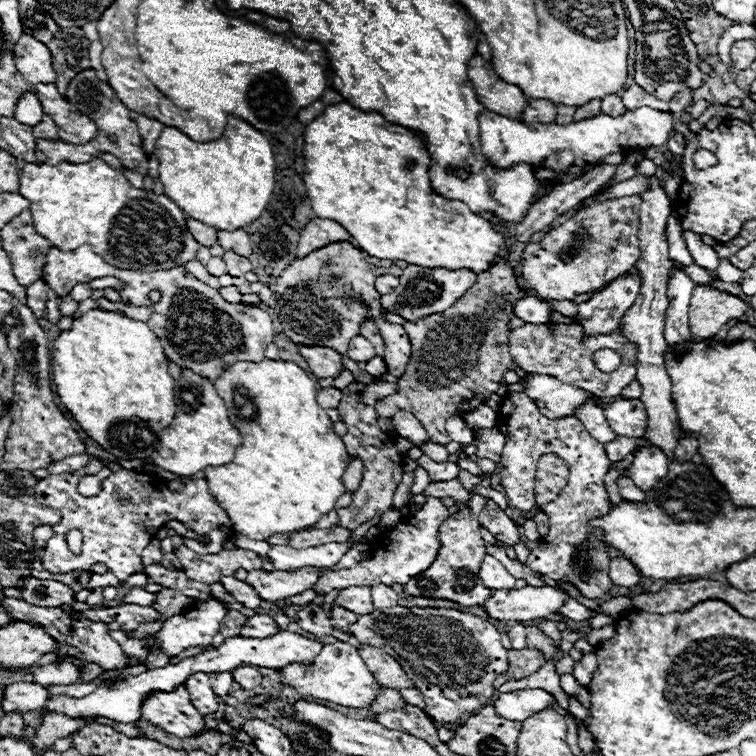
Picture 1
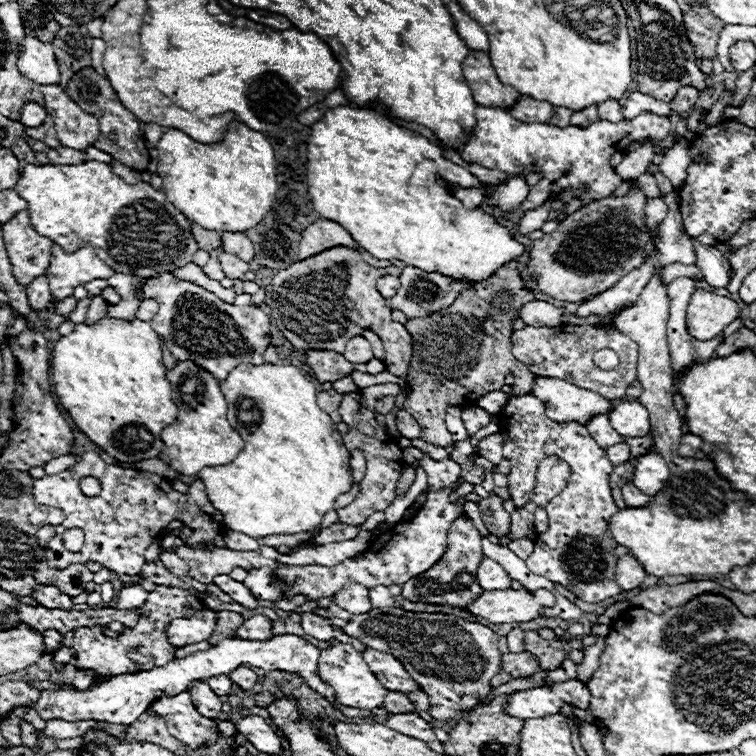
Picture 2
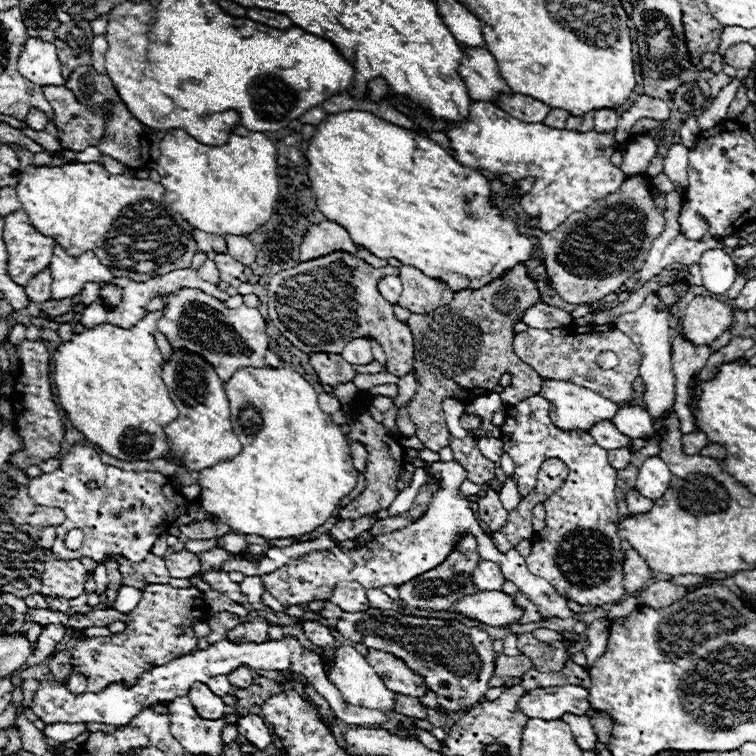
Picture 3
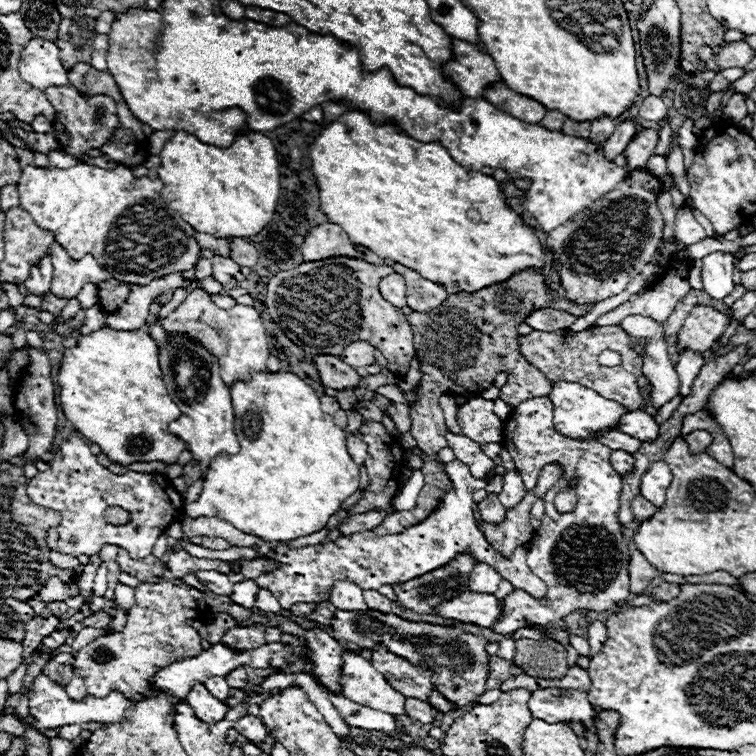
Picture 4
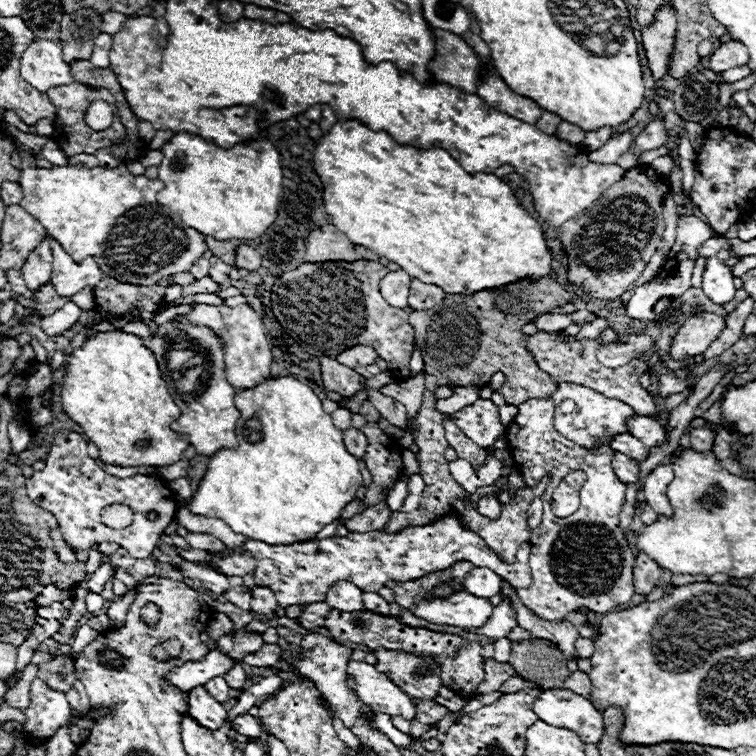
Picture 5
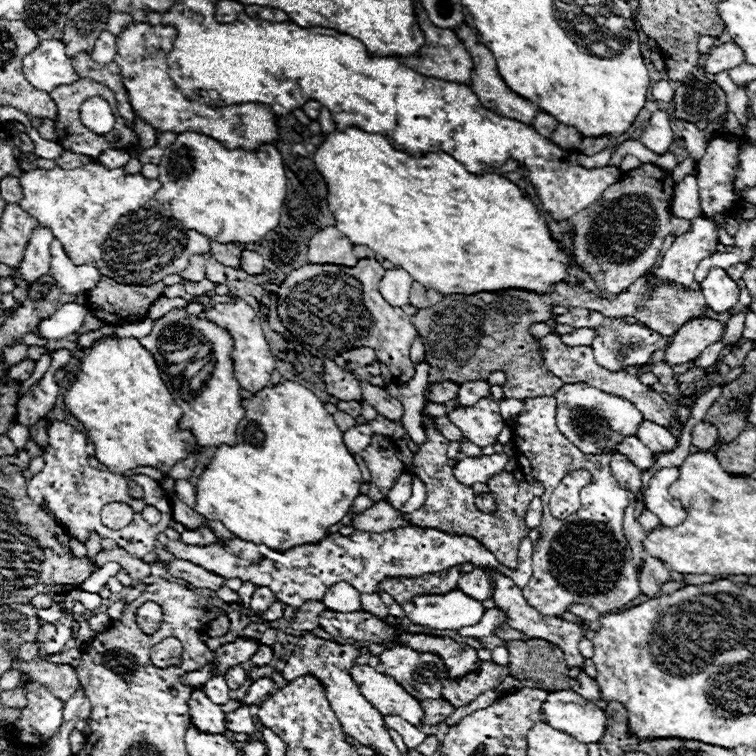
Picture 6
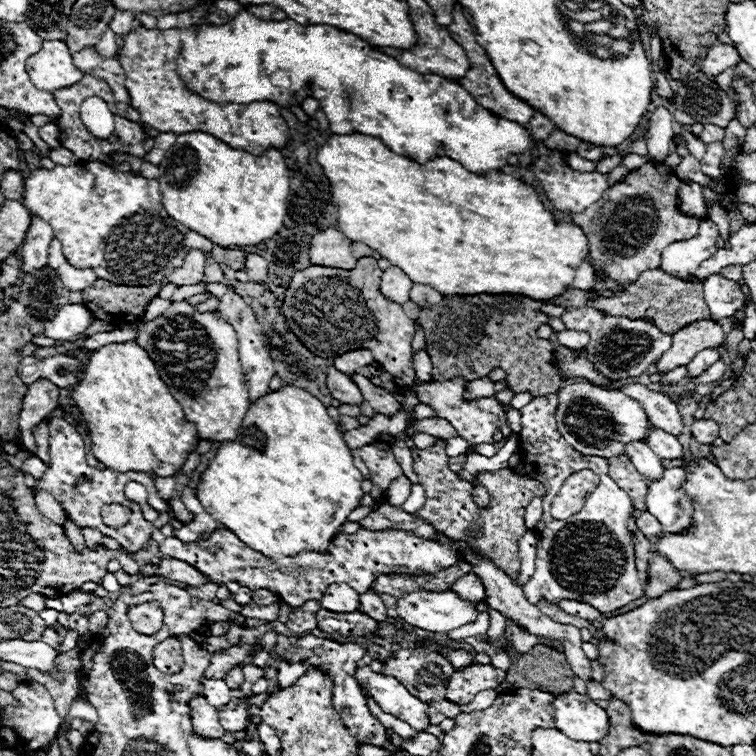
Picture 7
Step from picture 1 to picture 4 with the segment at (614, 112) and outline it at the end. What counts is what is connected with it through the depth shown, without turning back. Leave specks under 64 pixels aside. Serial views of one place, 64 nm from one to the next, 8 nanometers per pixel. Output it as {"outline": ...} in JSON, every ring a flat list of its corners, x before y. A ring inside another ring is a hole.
{"outline":[[600,116,598,120,592,122,592,132,590,132,590,138,592,140,606,140,610,138,610,134,614,132,616,128,616,120,608,118,608,116]]}

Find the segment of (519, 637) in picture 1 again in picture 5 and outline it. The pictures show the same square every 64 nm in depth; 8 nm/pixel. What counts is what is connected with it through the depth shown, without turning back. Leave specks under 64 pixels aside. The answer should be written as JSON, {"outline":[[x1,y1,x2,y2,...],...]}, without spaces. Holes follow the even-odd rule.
{"outline":[[500,638,494,642,494,648,496,648,496,654,494,658,498,662,508,662,510,660,510,652,512,652,512,642,508,638]]}

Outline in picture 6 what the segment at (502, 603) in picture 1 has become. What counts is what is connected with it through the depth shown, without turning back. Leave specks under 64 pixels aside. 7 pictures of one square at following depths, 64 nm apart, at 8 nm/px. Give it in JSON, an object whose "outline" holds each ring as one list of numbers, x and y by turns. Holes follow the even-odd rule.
{"outline":[[460,590,448,592,444,596,416,596,402,608,412,622,438,630,458,630,464,626,474,626,486,612,480,600,472,600]]}

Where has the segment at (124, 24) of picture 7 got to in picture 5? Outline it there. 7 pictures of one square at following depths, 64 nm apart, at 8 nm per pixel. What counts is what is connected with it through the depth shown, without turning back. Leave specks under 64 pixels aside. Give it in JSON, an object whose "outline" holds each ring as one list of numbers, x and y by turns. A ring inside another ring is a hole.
{"outline":[[104,12,104,14,102,14,102,26,100,26,100,32,114,34,116,30,120,30,120,26,122,26,124,20,126,20,126,16,120,14,120,12]]}

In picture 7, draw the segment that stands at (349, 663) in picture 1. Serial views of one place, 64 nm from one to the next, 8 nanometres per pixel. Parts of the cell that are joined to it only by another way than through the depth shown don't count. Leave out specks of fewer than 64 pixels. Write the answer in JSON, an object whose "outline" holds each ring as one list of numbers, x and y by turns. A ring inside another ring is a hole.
{"outline":[[364,666,364,668,356,668,354,678,358,680,360,688,382,708,382,712,408,722,416,730,424,730,428,726,426,702,416,700,416,696,412,696,392,676,378,674,370,670,370,666]]}

